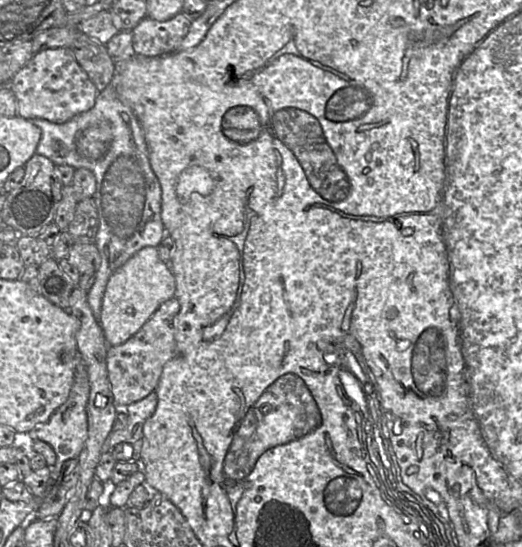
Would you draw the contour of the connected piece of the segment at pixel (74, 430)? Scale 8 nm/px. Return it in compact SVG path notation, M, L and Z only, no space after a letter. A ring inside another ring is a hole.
M81 378L81 379L75 379L74 384L70 390L68 399L58 408L56 409L56 411L51 415L51 417L49 418L49 420L41 425L38 425L34 430L32 435L27 435L27 436L32 436L33 438L37 438L39 440L42 440L44 442L47 442L54 450L54 452L56 453L57 459L56 459L56 463L55 465L52 467L52 484L57 480L57 477L59 476L62 466L63 464L72 458L78 458L81 450L84 447L86 438L87 438L87 413L86 413L86 406L87 406L87 402L88 402L88 398L89 398L89 392L90 392L90 385L89 385L89 379L88 378Z

